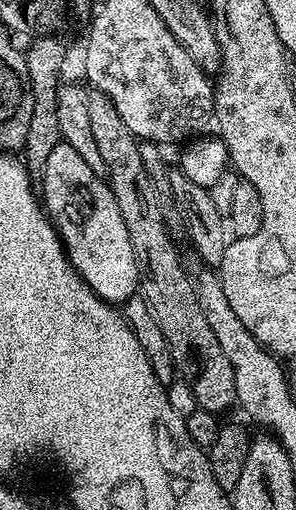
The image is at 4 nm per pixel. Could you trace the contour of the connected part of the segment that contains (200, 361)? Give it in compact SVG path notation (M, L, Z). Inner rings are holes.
M89 91L88 109L90 131L94 133L94 142L102 154L108 188L118 202L126 234L130 234L130 246L140 271L139 295L144 296L150 310L154 310L154 318L158 318L158 326L162 326L162 334L166 334L172 357L178 362L189 360L196 367L190 383L197 405L208 412L223 414L231 404L237 403L236 372L230 366L230 358L222 354L222 346L218 346L214 330L210 330L206 323L204 311L192 293L192 281L185 261L180 261L180 252L164 225L164 212L160 209L160 196L156 193L157 181L146 174L146 166L142 166L141 141L128 129L126 122L122 122L118 110L114 110L114 102L110 102L106 94Z

